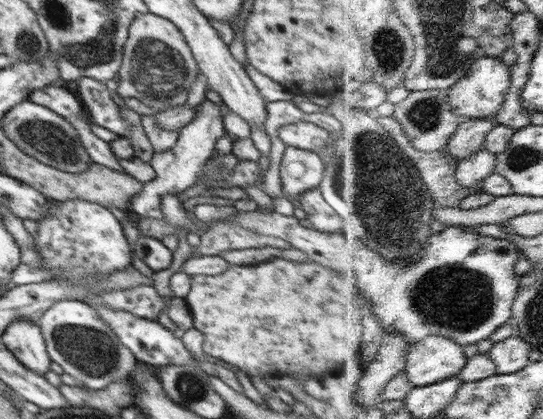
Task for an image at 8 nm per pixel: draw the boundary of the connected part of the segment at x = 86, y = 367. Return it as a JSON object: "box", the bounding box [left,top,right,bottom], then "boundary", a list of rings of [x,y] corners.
{"box":[37,300,138,389],"boundary":[[[81,300],[54,302],[37,323],[43,333],[49,358],[87,389],[105,389],[109,384],[127,380],[138,362],[133,352],[103,322],[97,310]]]}

